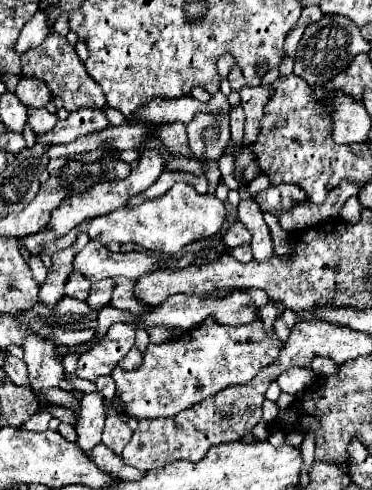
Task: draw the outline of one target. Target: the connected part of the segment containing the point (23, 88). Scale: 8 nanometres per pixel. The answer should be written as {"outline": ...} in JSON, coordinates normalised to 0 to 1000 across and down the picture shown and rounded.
{"outline":[[[59,155],[54,171],[43,176],[43,196],[75,220],[118,220],[124,208],[134,204],[134,184],[113,163]]]}

